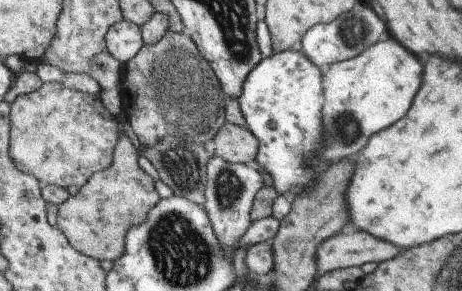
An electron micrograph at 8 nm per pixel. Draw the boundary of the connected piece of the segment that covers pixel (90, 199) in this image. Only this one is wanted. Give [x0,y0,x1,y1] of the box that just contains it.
[57,126,162,261]

